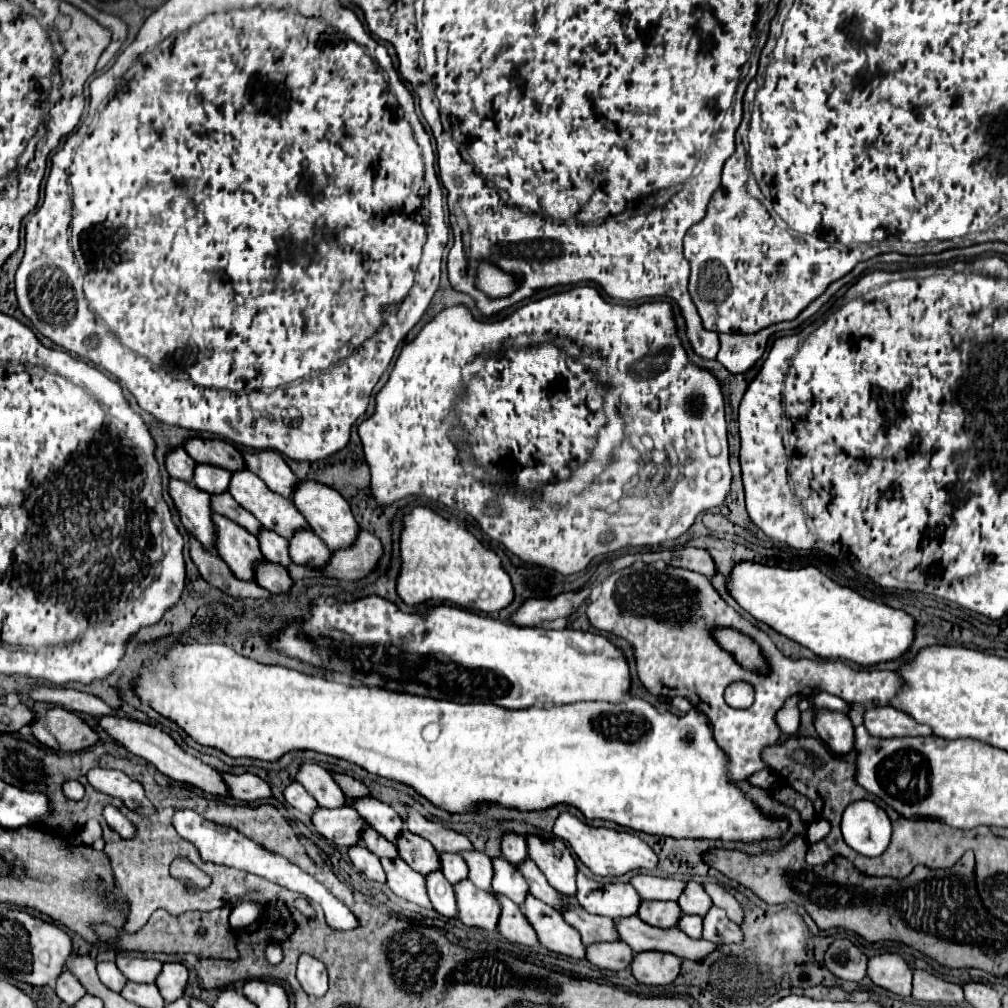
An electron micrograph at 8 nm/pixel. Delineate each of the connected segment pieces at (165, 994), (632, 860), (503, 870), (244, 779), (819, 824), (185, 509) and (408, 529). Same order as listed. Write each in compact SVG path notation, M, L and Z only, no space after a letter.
M166 962L154 984L158 986L164 1002L174 1002L174 998L184 996L186 980L188 980L188 968L182 962Z
M564 812L556 820L554 834L566 840L566 844L580 858L580 862L588 866L596 876L624 876L626 872L632 872L632 870L654 870L658 866L658 856L654 854L654 850L636 834L620 832L612 828L594 828L568 812Z
M494 858L492 890L496 894L508 896L518 906L524 904L524 900L526 900L526 896L530 892L528 882L524 880L524 876L514 866L510 866L510 862L506 862L504 858Z
M242 774L242 776L224 776L226 784L230 786L232 798L242 800L242 802L262 802L272 798L272 790L266 780L254 776L254 774Z
M820 818L814 820L814 822L808 826L808 832L806 832L810 844L822 840L826 834L828 834L828 822L826 822L826 820L820 820Z
M170 478L170 486L168 486L168 492L176 504L176 510L180 514L180 522L182 526L194 534L208 550L214 552L214 522L210 522L212 518L212 510L210 510L210 494L202 492L200 488L196 488L194 484L190 482L180 482L180 480L174 480Z
M414 506L402 518L400 560L396 592L408 606L432 598L472 612L498 612L514 600L512 582L500 558L490 548L482 546L466 526L450 522L426 506Z

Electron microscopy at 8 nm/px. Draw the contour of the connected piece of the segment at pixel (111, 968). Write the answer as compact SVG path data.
M98 962L98 976L110 990L116 990L116 992L120 992L122 986L126 984L124 974L118 970L114 962Z

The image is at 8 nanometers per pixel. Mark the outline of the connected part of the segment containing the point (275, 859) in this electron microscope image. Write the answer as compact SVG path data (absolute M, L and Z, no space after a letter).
M176 810L176 814L174 814L174 828L176 828L176 832L182 838L190 840L200 850L202 860L214 862L214 864L222 864L222 866L232 866L232 868L238 868L238 870L262 876L262 878L266 878L266 880L270 880L270 882L274 882L274 884L278 884L278 886L282 886L286 890L292 890L292 892L298 892L298 894L306 896L308 900L312 900L312 902L322 906L322 910L326 914L328 926L332 926L336 930L350 930L350 928L356 926L354 914L338 898L334 898L320 882L316 882L310 874L300 870L298 866L294 866L286 858L282 858L278 854L270 854L268 850L262 850L262 846L258 846L256 842L250 842L250 838L246 838L238 830L216 828L216 826L208 826L208 824L202 824L202 822L204 822L204 818L200 814L196 814L194 810Z

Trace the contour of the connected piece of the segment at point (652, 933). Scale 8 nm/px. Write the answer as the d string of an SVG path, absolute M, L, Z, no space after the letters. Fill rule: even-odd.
M638 916L622 918L618 924L618 936L634 952L660 950L660 952L670 952L670 954L676 954L678 958L696 960L696 962L704 960L716 948L714 942L688 938L678 928L670 928L670 930L652 928L646 922L642 922Z

